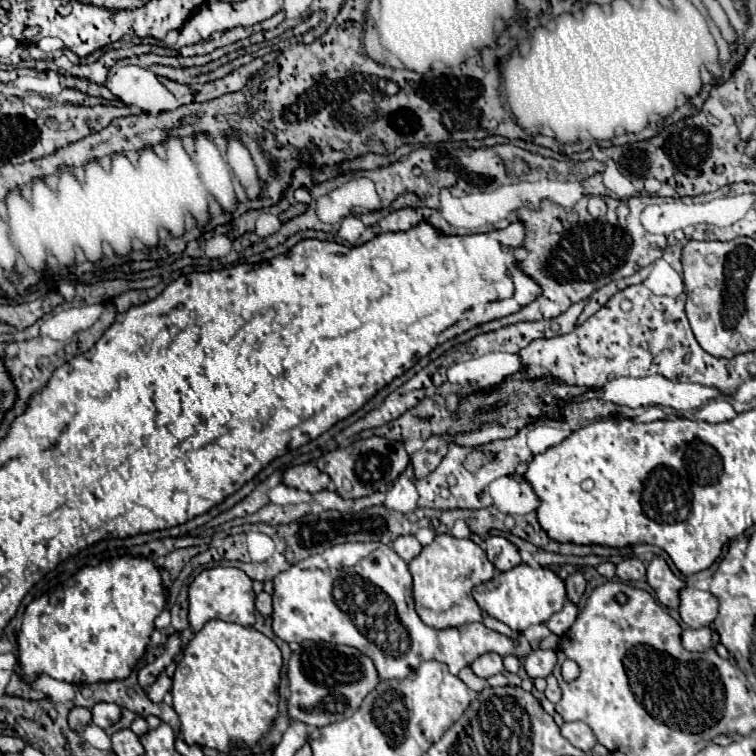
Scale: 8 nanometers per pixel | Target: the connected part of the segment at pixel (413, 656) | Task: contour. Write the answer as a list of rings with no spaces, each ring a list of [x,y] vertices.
[[[381,541],[369,543],[341,543],[323,551],[323,555],[313,555],[303,561],[293,563],[287,571],[281,571],[273,579],[273,633],[285,643],[301,643],[305,639],[311,641],[327,641],[335,645],[349,645],[361,649],[373,663],[381,679],[405,679],[411,671],[415,671],[425,659],[441,661],[449,665],[449,671],[457,675],[463,667],[471,665],[479,655],[487,651],[495,651],[501,657],[513,653],[523,657],[531,647],[527,639],[521,635],[519,645],[513,639],[485,627],[479,623],[465,623],[461,627],[449,629],[433,629],[425,625],[413,607],[411,595],[411,573],[407,563],[389,547],[381,545]]]

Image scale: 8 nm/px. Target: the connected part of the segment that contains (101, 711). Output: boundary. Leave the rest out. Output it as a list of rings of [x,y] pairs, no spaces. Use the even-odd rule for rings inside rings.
[[[97,703],[97,705],[93,705],[91,713],[93,713],[93,723],[99,725],[101,729],[113,725],[121,717],[121,709],[117,705],[109,705],[109,703]]]

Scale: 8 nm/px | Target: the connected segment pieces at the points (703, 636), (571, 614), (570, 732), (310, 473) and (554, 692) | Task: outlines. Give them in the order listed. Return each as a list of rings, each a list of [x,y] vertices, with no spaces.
[[[699,627],[699,629],[685,629],[681,635],[681,643],[687,651],[709,651],[713,647],[711,629]]]
[[[566,602],[561,611],[550,617],[546,625],[557,636],[563,636],[575,622],[578,612],[577,605]]]
[[[569,721],[561,725],[561,735],[575,747],[579,749],[593,749],[595,745],[595,737],[593,731],[583,723],[583,721]]]
[[[305,463],[305,465],[295,465],[295,467],[287,469],[283,475],[283,483],[287,487],[317,493],[317,491],[327,489],[331,479],[327,473],[321,473],[313,463]]]
[[[551,674],[547,677],[547,689],[545,689],[545,697],[551,701],[551,703],[557,703],[561,699],[561,689],[557,685],[557,679]]]

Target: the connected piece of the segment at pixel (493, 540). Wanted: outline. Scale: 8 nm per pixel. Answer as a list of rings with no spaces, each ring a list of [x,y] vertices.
[[[489,535],[485,543],[487,543],[487,557],[499,571],[509,571],[521,563],[519,549],[509,539],[501,535]]]

